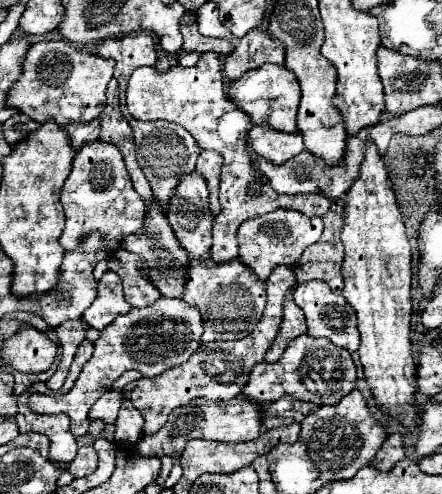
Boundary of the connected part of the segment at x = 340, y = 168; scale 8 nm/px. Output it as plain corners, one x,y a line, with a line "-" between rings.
359,131
359,135
347,135
343,163
335,167
327,167
327,163
323,163
319,157
309,155
309,151
301,151
299,155
295,155
295,159
283,163
283,167
275,167
275,163
267,163
267,159
259,159
259,157
255,157
253,163
255,167
259,167
259,171
263,171
263,175
267,175
271,187
279,193
319,193
327,199
339,199
345,195
347,187
351,187
353,179
357,179
355,175
359,175
363,151
365,151
365,141
363,141
363,133

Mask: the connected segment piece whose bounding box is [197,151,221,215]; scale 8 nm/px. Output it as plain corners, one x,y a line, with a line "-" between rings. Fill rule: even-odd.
201,151
197,163
199,163
197,171
205,177
207,187
209,187
209,209
213,215
217,215
221,211
219,201
217,201
217,193
219,193
219,171
217,171
217,167
221,165
221,157
215,151

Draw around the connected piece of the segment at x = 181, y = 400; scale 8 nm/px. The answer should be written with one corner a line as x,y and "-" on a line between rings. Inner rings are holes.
277,267
271,273
271,279
265,281
265,285
267,285
269,301
265,305
261,321
257,323
253,333
249,333
245,339
221,341
221,347
215,347
215,349
201,347
183,365
173,367
157,377
141,377
141,379
135,379
129,385
125,385
123,397
129,399
133,403
133,407
139,409
139,413
145,417
145,427
143,427
145,435
159,431
163,427
163,423
167,421
167,415
175,407
187,405
195,397
205,397
205,399
213,399
213,401
215,399
227,401
227,399
233,399
243,393
243,387
249,381
249,373
251,373
253,365
257,365
265,359
267,349
271,347
271,343
275,341
275,335
279,333
281,321
283,321
281,313
283,313
285,297
297,285
295,273
291,271
291,267

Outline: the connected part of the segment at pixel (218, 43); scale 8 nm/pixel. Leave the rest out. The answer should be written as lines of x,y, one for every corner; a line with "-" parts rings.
197,23
181,25
181,33
183,33
183,39
185,39
185,43
183,43
185,51
217,51
217,53
223,53
223,55
233,51
233,45
229,41
203,37
197,31

